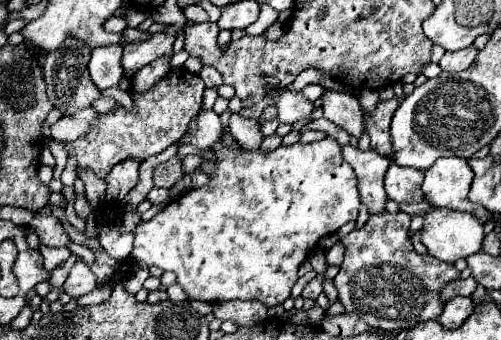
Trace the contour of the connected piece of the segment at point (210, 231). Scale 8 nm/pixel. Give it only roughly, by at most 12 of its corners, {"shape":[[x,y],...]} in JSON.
{"shape":[[211,145],[135,227],[197,301],[281,305],[361,205],[341,145]]}

